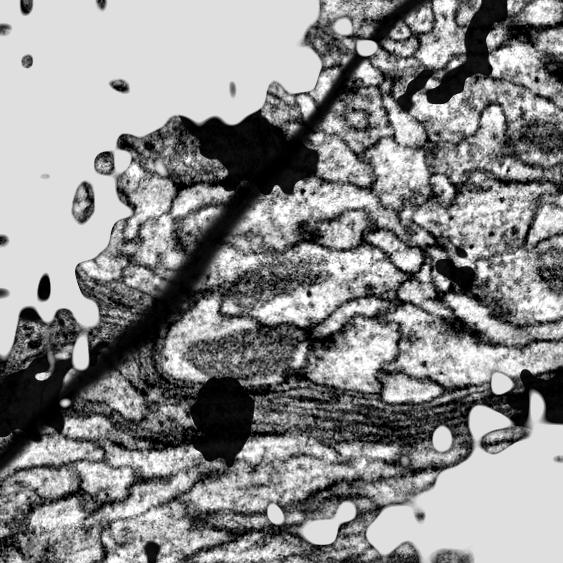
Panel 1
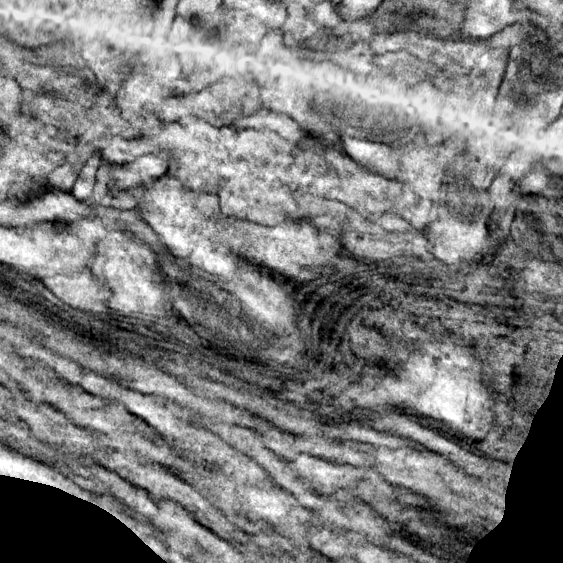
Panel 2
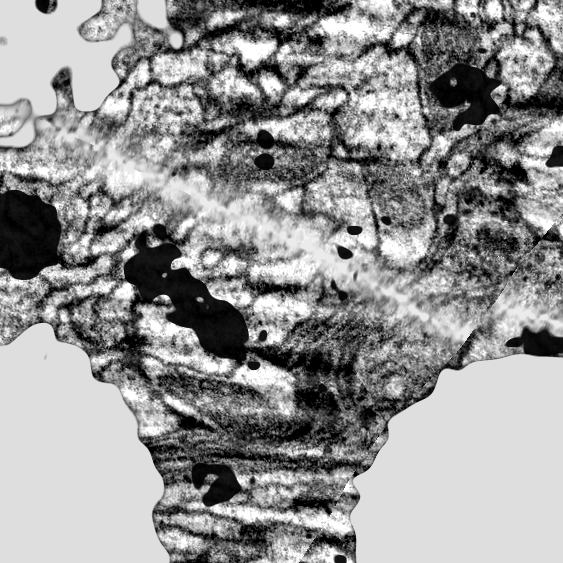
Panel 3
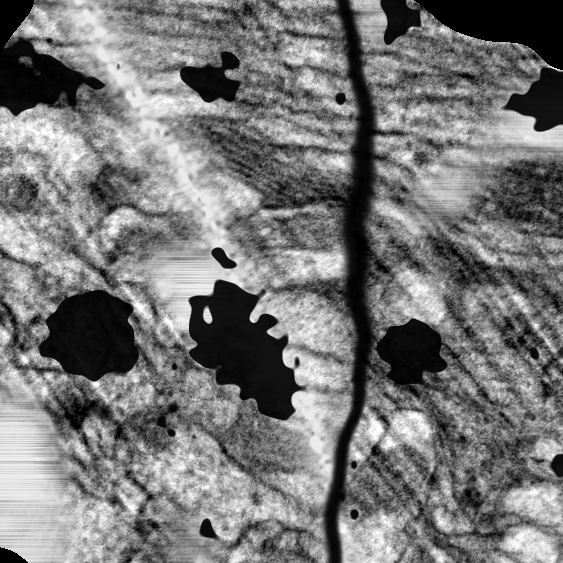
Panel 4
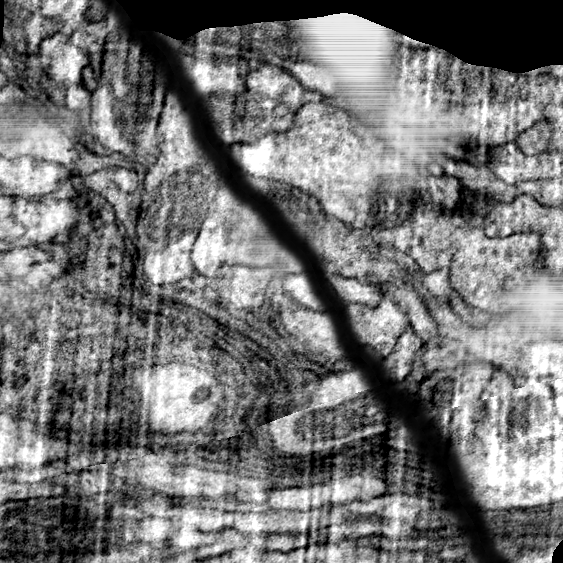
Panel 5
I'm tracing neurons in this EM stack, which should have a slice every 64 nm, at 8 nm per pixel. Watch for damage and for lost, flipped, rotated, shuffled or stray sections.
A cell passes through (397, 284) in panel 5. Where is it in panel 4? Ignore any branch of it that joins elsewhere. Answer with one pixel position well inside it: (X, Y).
(140, 303)

